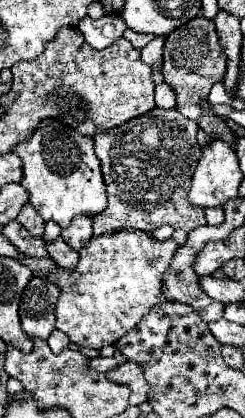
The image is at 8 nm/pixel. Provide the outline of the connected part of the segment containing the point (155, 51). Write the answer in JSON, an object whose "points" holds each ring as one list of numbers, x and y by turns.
{"points":[[155,37,147,47,141,49,141,59,151,65,153,69,153,81,159,85,163,81,161,73,161,61,163,61,163,47,165,47,167,37]]}

